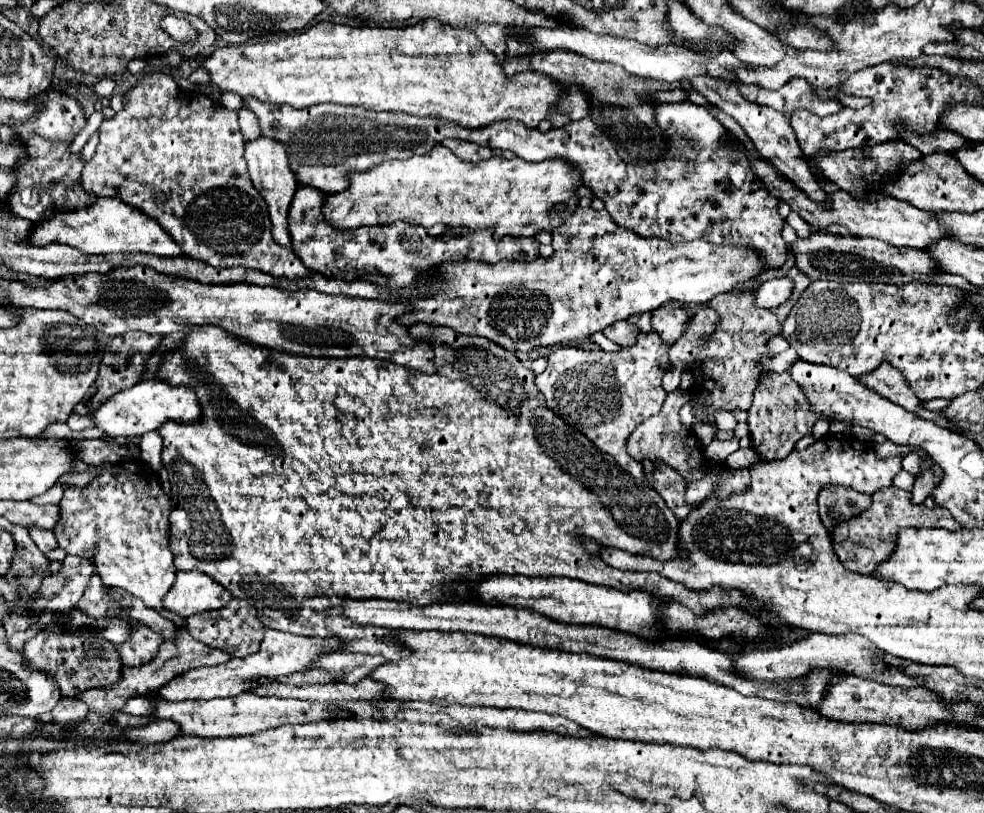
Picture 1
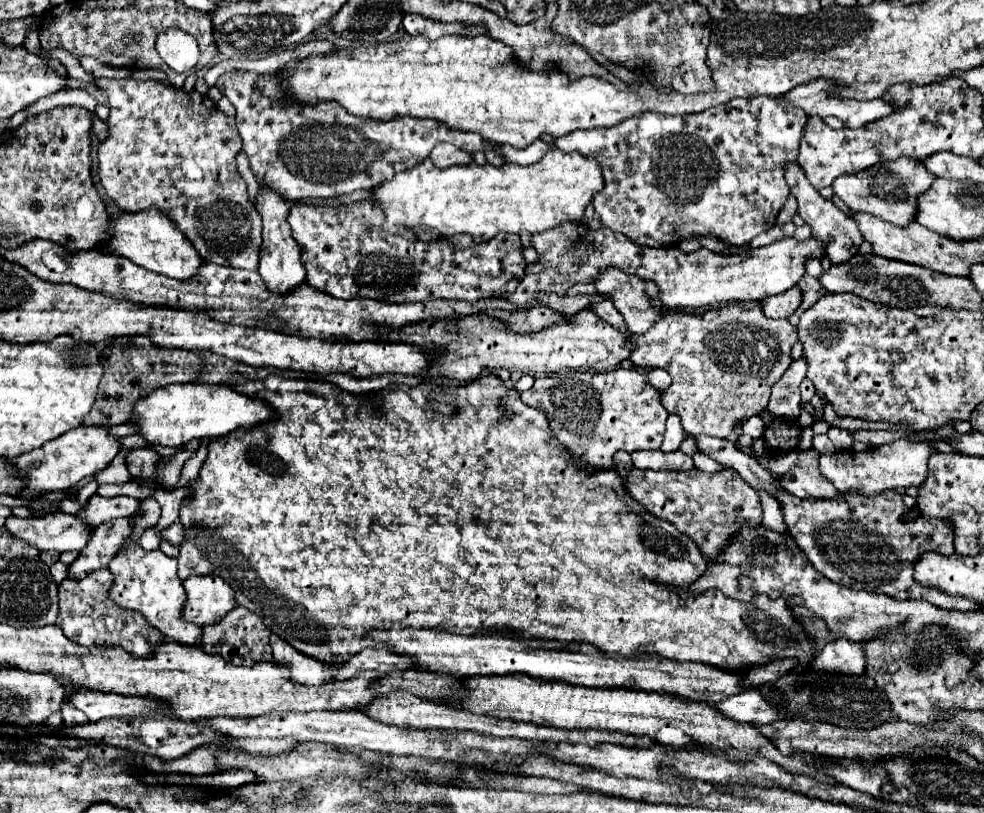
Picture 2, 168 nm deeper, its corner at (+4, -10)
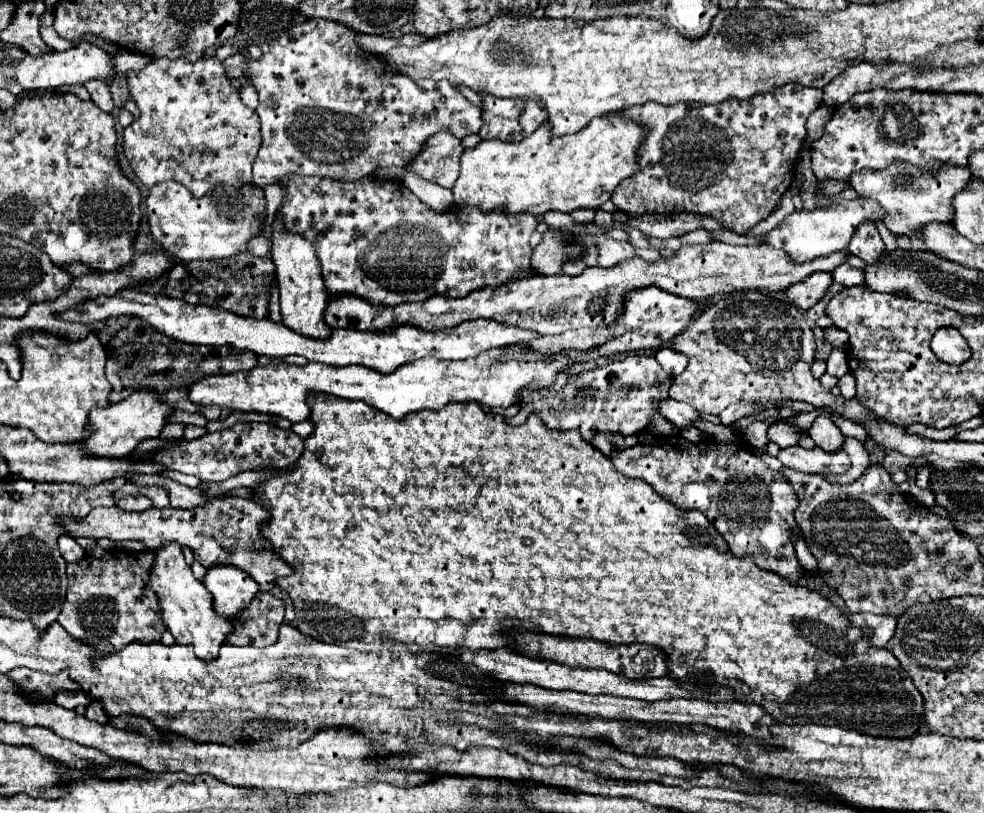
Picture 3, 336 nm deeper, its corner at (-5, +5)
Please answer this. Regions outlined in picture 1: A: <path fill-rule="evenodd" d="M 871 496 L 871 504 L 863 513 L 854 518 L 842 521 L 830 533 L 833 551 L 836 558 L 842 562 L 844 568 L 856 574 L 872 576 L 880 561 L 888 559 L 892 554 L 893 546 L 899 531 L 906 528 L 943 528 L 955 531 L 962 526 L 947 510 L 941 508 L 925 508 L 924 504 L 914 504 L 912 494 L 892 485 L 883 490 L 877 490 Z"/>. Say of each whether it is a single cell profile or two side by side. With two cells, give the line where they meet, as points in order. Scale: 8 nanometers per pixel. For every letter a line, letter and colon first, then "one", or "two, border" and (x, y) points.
A: one

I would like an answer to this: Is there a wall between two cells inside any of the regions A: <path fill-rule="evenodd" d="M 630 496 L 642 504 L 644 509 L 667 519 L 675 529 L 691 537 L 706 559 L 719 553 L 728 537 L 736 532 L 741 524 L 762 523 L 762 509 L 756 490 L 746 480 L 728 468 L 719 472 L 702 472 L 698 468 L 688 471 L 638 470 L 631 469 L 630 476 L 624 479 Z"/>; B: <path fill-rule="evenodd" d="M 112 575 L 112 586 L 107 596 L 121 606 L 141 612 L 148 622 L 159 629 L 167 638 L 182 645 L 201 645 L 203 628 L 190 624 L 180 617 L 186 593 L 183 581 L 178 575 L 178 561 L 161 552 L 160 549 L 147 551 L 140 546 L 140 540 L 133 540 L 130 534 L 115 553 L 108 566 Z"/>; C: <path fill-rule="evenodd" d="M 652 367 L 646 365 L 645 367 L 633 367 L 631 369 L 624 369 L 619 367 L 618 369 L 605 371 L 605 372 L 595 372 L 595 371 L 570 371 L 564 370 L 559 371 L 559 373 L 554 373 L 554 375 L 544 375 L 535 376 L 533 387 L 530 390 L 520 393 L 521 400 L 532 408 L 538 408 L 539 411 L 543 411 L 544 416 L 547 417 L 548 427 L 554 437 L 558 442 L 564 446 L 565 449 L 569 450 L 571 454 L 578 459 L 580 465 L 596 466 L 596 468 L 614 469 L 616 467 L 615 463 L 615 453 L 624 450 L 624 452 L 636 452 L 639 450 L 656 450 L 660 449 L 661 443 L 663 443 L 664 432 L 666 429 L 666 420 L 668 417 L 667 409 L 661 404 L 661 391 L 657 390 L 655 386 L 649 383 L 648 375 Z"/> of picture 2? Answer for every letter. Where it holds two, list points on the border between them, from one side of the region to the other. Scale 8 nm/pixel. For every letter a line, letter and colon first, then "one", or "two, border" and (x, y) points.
A: one
B: one
C: one

